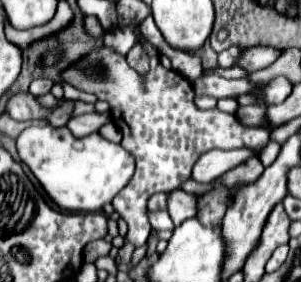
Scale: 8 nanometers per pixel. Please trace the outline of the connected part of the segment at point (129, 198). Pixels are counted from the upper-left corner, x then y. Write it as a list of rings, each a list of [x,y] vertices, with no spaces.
[[[143,41],[143,47],[151,53],[151,69],[147,75],[137,73],[127,65],[123,55],[105,47],[79,59],[63,73],[63,81],[85,93],[93,93],[97,99],[103,99],[111,105],[113,123],[121,133],[125,133],[121,145],[135,157],[135,173],[113,201],[115,211],[121,213],[129,225],[127,239],[135,247],[147,243],[151,233],[151,225],[145,215],[147,199],[155,193],[180,188],[181,183],[191,177],[191,169],[201,153],[215,147],[251,147],[261,151],[269,141],[267,129],[245,127],[235,119],[235,115],[219,109],[197,109],[193,103],[195,93],[191,83],[181,73],[165,69],[159,63],[159,55],[153,45]]]

